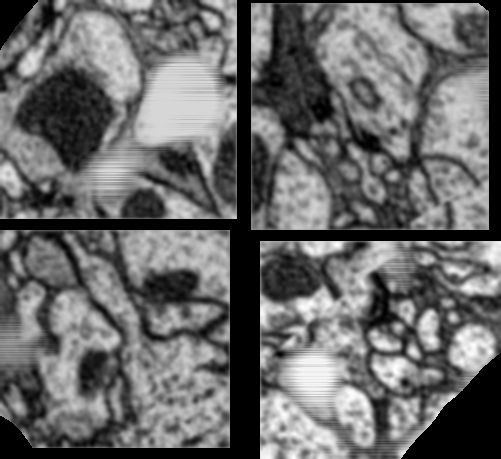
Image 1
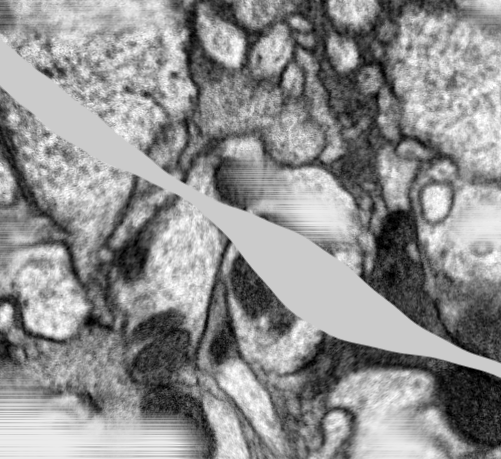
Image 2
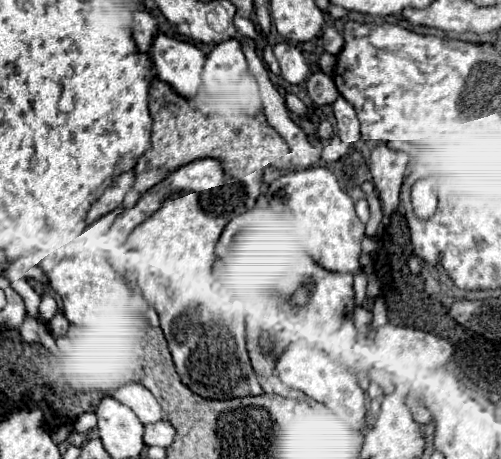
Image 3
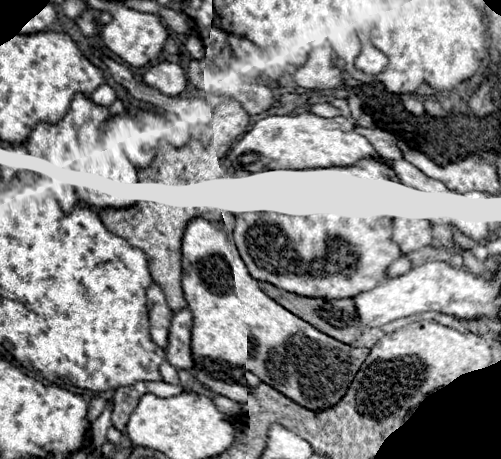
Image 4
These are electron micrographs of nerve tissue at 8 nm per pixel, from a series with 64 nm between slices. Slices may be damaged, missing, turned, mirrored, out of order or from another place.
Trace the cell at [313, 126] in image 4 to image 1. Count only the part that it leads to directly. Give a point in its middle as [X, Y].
[302, 210]

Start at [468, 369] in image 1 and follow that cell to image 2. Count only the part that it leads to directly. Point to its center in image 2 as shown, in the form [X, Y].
[353, 6]

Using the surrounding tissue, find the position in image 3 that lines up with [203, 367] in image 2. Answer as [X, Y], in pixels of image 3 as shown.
[258, 367]

